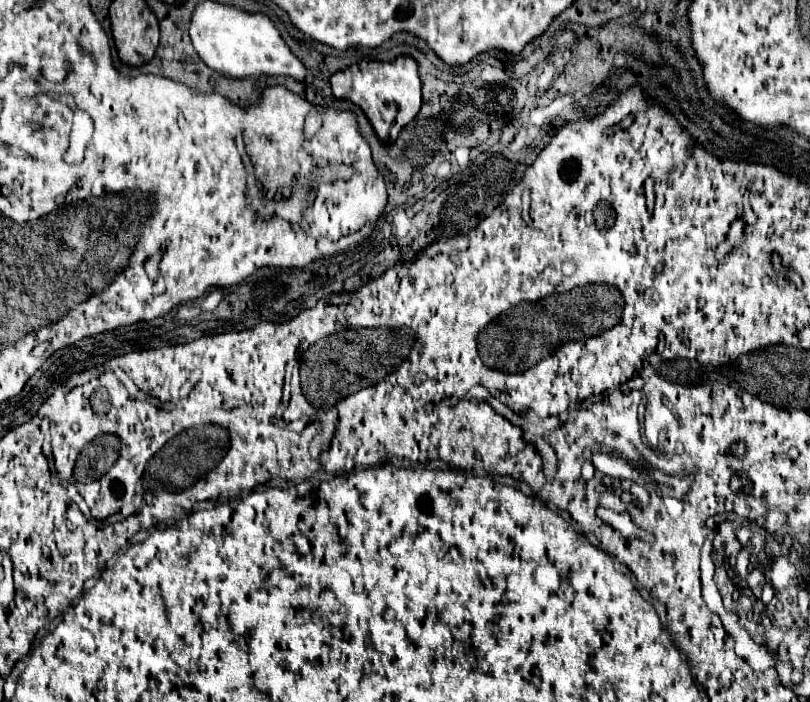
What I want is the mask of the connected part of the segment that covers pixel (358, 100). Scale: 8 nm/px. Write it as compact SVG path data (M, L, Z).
M398 57L388 63L360 61L344 71L334 73L330 77L330 85L336 99L348 99L364 111L376 137L386 145L398 139L400 131L418 115L422 103L422 81L418 77L416 63L410 57Z

